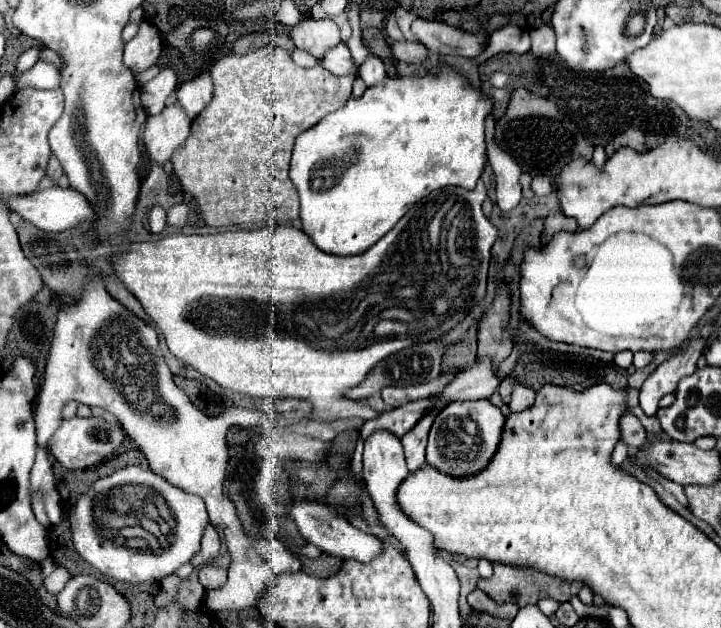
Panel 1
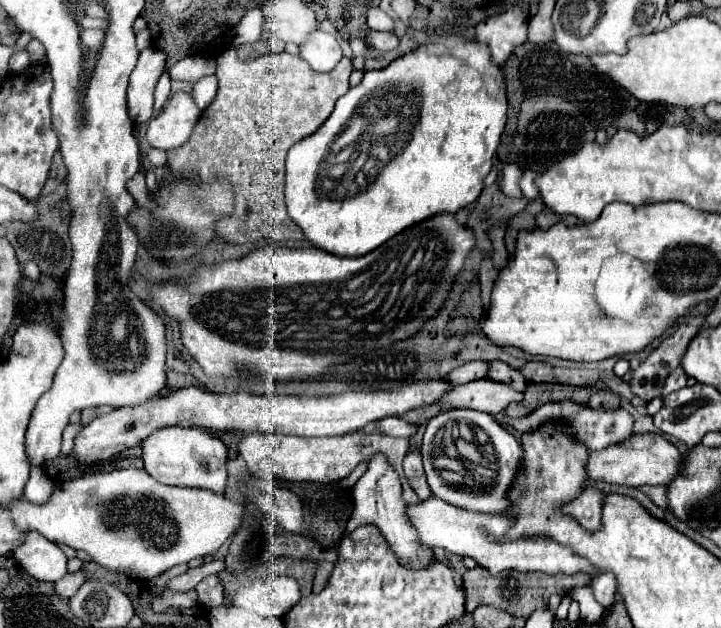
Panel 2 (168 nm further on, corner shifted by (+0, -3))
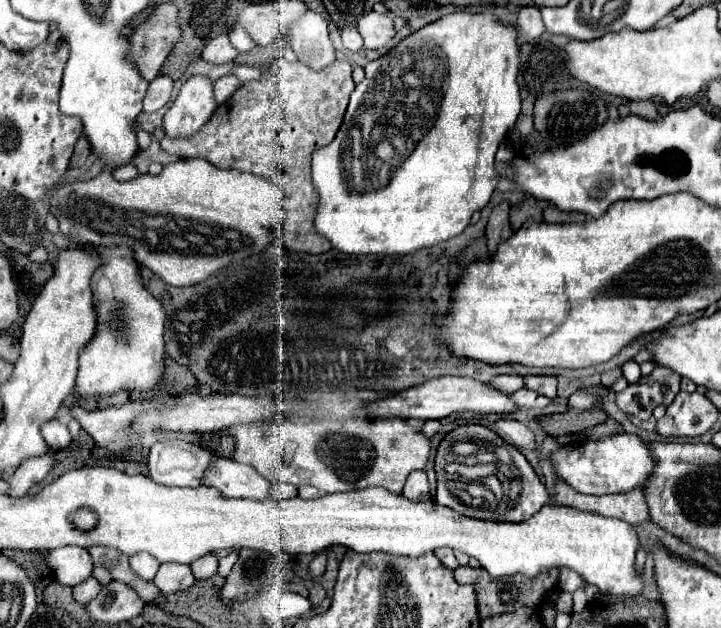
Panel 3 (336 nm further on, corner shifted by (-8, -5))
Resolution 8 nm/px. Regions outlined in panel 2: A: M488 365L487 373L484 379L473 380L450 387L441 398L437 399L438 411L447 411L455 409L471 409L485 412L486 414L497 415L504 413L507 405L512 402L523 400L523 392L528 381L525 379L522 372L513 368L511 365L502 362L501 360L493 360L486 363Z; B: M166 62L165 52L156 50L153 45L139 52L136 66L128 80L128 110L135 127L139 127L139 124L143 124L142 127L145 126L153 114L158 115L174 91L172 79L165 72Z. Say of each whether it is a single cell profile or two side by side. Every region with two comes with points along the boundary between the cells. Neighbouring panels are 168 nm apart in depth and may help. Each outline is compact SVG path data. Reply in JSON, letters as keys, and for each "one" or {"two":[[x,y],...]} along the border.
{"A":{"two":[[485,378],[509,385],[521,393]]},"B":{"two":[[164,71],[156,81],[154,88],[152,105],[154,113]]}}

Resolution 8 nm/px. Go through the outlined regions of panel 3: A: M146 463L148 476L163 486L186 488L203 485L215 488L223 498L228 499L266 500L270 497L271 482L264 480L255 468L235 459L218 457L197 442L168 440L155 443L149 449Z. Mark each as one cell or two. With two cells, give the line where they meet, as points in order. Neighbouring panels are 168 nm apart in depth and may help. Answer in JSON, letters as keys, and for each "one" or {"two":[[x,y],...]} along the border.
{"A":{"two":[[217,456],[204,470],[200,478],[201,484]]}}

